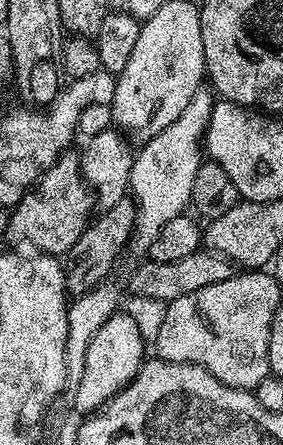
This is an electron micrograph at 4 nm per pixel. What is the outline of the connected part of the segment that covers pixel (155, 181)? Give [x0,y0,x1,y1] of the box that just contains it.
[128,87,213,258]

